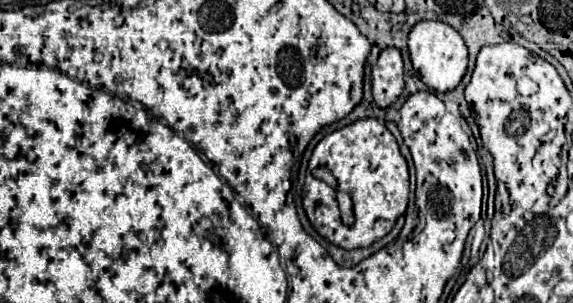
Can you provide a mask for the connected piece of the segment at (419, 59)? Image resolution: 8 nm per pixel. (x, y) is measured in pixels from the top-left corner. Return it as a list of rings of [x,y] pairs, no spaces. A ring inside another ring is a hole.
[[[418,21],[410,35],[408,35],[408,49],[410,49],[410,59],[414,65],[414,71],[426,83],[430,89],[446,93],[452,91],[464,77],[466,65],[468,65],[468,49],[464,45],[464,39],[456,29],[450,25],[444,25],[442,21]]]

